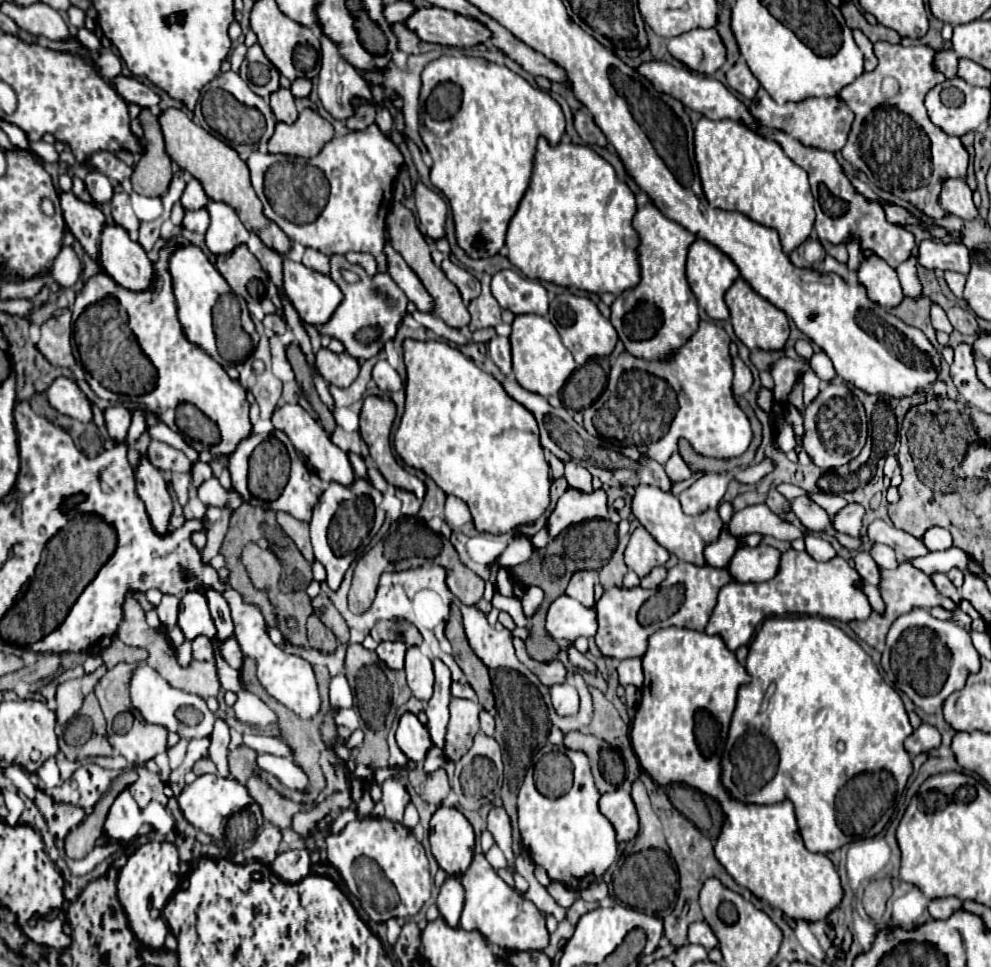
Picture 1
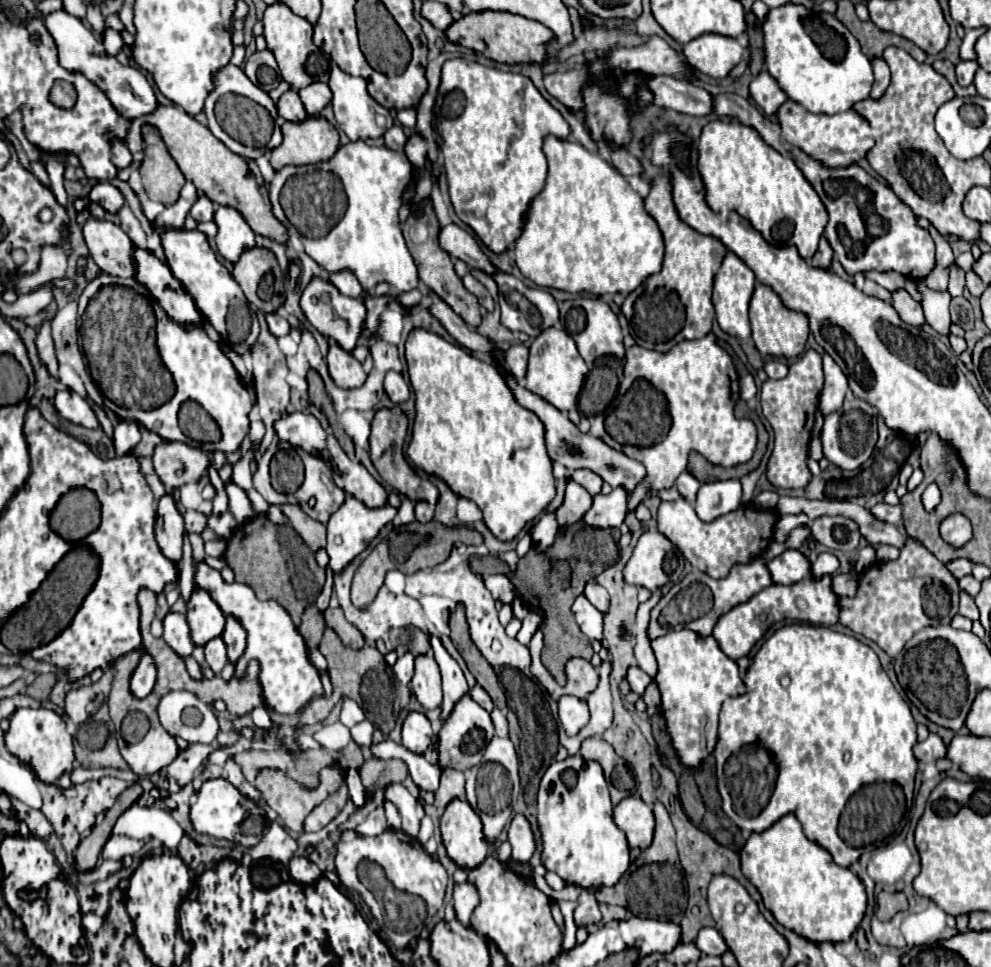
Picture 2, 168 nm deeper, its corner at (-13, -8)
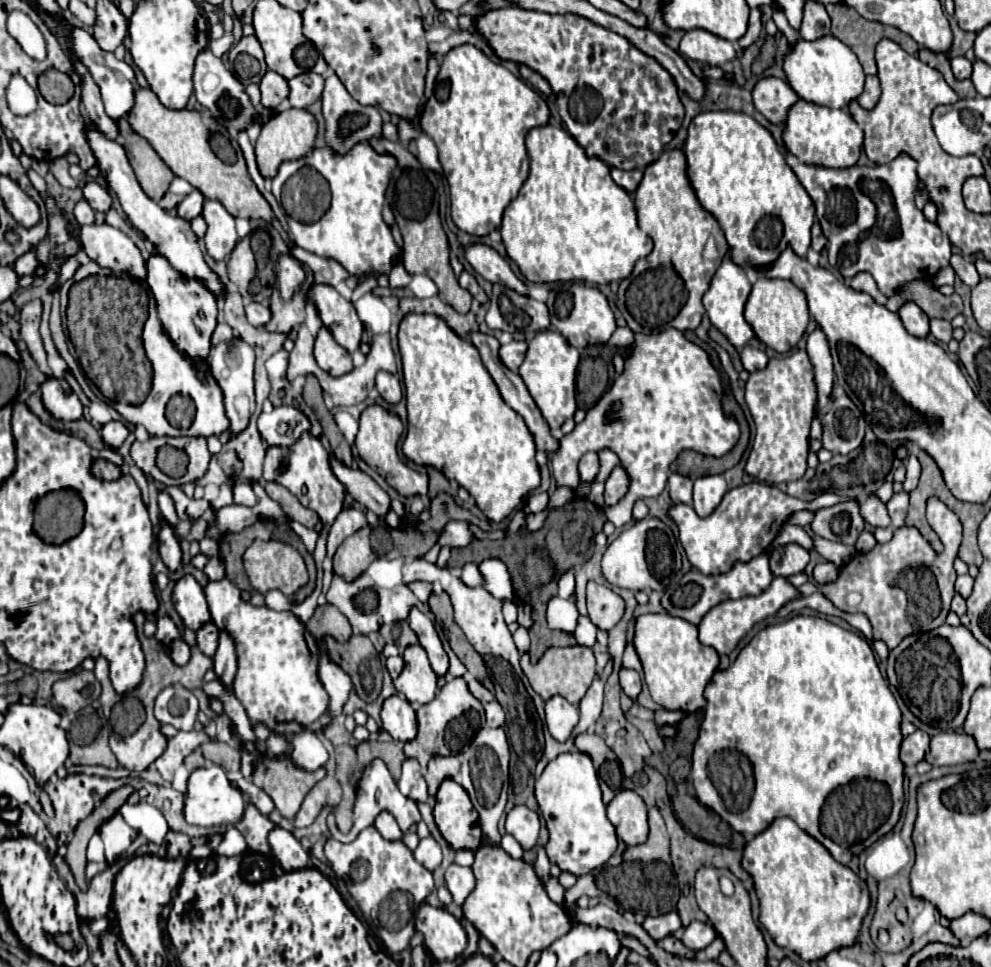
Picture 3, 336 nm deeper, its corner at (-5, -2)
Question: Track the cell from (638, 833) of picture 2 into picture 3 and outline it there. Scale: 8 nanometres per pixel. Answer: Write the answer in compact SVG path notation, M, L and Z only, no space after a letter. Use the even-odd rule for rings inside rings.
M618 791L608 803L608 819L616 827L618 839L622 839L626 845L640 845L646 841L646 805L640 795L632 791Z

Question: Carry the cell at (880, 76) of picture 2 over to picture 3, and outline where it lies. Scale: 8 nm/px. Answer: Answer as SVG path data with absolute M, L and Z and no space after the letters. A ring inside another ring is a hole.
M868 75L866 77L866 87L864 87L864 93L858 97L858 103L864 107L864 109L872 109L872 105L876 105L878 97L880 97L880 81L876 75Z

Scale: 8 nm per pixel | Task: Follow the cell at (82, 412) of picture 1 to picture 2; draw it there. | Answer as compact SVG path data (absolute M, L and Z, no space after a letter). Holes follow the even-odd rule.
M64 389L64 391L58 391L54 395L54 405L58 409L58 413L72 421L74 425L84 425L88 429L96 429L98 427L98 419L94 415L94 411L90 409L90 405L74 391L70 389Z

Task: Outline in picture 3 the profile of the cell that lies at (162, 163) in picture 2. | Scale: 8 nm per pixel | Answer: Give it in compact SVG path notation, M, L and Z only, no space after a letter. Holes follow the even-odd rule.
M126 117L118 121L120 137L124 141L124 149L128 155L128 161L138 177L140 187L152 201L160 201L164 193L168 191L174 173L170 167L160 159L160 155L154 151L154 147L136 131L132 131Z

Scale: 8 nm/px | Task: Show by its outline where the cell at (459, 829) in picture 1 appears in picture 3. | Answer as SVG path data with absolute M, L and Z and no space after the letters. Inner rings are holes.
M452 779L444 781L436 795L434 819L452 849L476 851L482 841L482 831L478 825L478 813L470 803L468 793Z

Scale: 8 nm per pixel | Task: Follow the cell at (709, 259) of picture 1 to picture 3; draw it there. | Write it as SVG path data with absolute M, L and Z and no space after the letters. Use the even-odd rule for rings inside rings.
M726 255L724 261L720 263L720 267L716 269L716 273L714 273L714 277L710 281L710 287L708 287L708 291L704 293L704 299L702 299L704 307L706 307L706 313L710 317L710 323L714 327L718 327L730 339L730 343L734 347L738 347L738 349L742 349L750 341L750 337L754 335L752 327L744 321L744 315L742 315L744 303L748 299L750 289L752 289L752 283L748 281L744 269L740 265L736 265L730 259L730 255Z

